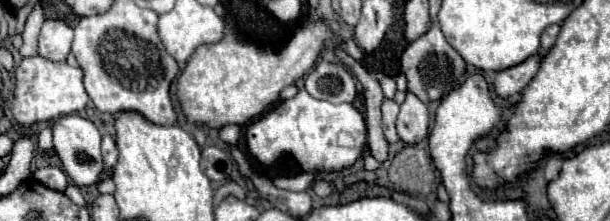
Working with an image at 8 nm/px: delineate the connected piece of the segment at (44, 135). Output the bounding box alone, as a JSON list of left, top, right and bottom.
[38,127,56,157]

